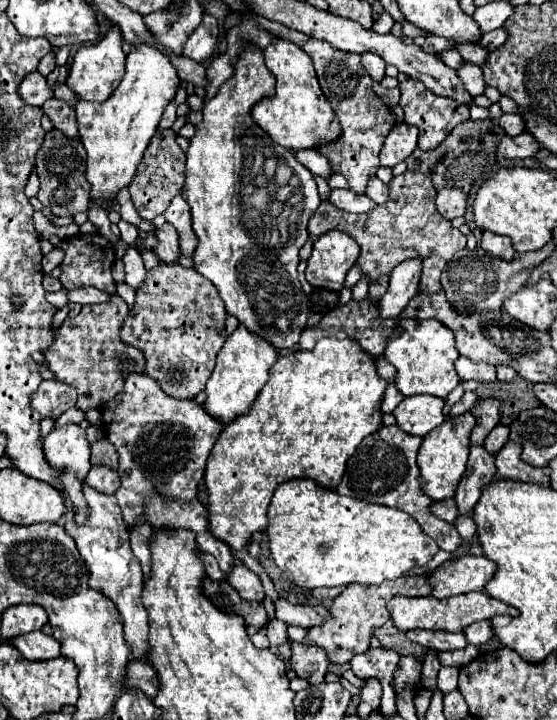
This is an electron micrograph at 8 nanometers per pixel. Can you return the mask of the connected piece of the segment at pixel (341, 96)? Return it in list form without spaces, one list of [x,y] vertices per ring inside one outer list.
[[[314,38],[304,44],[302,50],[314,60],[320,88],[342,126],[342,134],[334,142],[320,144],[316,150],[328,158],[332,172],[342,174],[348,180],[350,190],[362,194],[368,186],[368,180],[374,178],[376,170],[380,168],[378,152],[382,148],[382,142],[386,140],[386,134],[390,134],[390,130],[394,128],[396,120],[390,108],[372,90],[372,78],[366,74],[360,62],[360,54],[346,54],[342,50],[334,50],[328,42]]]

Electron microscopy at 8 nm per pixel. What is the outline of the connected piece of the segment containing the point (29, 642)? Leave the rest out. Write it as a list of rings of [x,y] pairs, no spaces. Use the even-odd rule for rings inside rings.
[[[40,630],[22,634],[22,638],[14,638],[10,644],[14,644],[30,660],[52,660],[60,656],[60,642]]]

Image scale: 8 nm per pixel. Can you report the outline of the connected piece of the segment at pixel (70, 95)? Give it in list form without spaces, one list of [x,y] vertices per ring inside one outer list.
[[[58,84],[53,90],[54,96],[60,100],[75,105],[78,102],[76,95],[66,84]]]

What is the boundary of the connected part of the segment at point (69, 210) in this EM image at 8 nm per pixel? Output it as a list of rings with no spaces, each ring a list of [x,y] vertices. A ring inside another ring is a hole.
[[[58,130],[46,134],[42,148],[38,150],[38,176],[40,176],[40,192],[38,200],[54,214],[54,216],[74,216],[78,212],[86,212],[90,206],[90,182],[86,180],[86,150],[80,142],[68,140]]]

